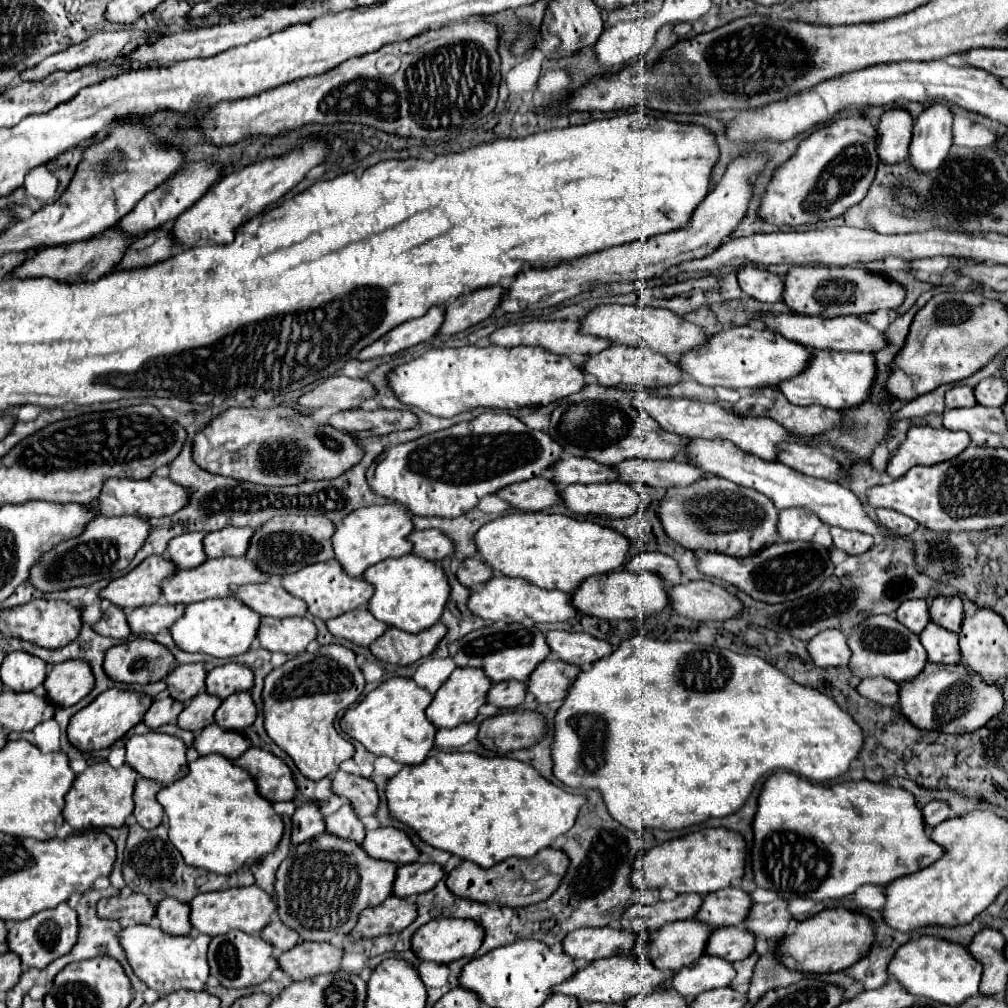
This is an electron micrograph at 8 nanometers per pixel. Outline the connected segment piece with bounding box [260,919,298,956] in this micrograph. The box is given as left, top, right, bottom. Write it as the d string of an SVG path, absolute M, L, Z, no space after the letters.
M272 919L262 931L260 931L260 937L270 943L274 949L278 949L277 953L280 951L288 951L292 949L296 943L298 943L298 935L296 931L288 929L284 923L280 923L280 919Z

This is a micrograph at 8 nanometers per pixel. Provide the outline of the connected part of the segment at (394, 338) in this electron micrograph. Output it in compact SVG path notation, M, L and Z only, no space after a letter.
M442 305L432 307L432 311L428 311L428 315L420 317L420 319L412 319L408 323L400 323L400 327L394 327L392 331L388 331L388 335L380 337L380 343L372 343L372 347L364 347L364 351L360 351L360 355L358 355L358 359L394 355L412 345L428 341L438 333L442 323L444 323L444 307Z

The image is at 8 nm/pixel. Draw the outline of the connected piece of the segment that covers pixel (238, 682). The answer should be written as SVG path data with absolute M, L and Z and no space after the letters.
M226 663L214 667L206 675L206 693L226 699L236 691L248 691L252 687L252 671L240 663Z

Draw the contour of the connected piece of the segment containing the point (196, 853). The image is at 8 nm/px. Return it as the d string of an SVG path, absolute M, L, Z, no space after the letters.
M204 755L188 765L188 775L158 791L156 799L168 817L168 839L182 853L190 867L202 867L218 875L230 875L248 861L254 861L266 853L272 853L282 837L284 823L272 809L272 803L262 799L256 791L256 783L248 771L236 767L222 755Z

